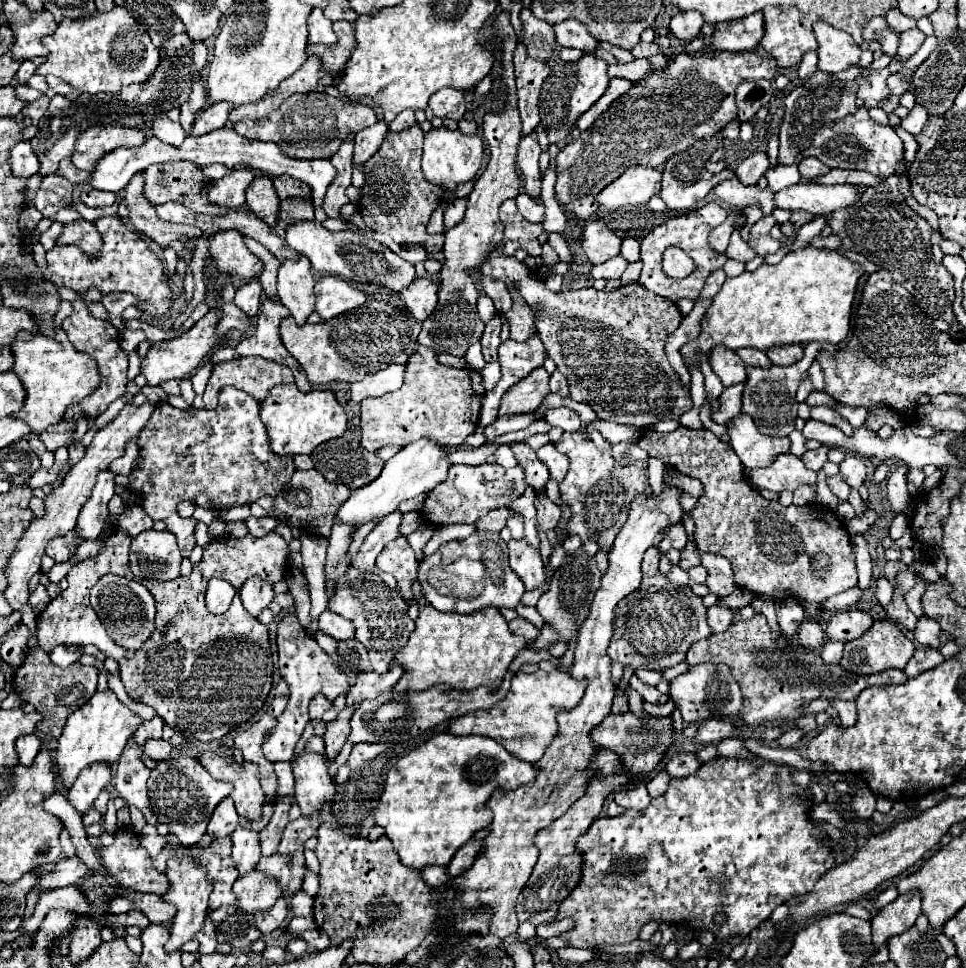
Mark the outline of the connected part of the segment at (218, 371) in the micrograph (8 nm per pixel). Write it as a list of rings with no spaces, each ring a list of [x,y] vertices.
[[[243,357],[239,361],[215,363],[207,389],[203,393],[205,409],[217,407],[217,395],[227,385],[233,385],[249,393],[253,399],[261,401],[261,397],[265,397],[277,383],[293,383],[293,373],[289,367],[275,361],[265,361],[261,357]]]

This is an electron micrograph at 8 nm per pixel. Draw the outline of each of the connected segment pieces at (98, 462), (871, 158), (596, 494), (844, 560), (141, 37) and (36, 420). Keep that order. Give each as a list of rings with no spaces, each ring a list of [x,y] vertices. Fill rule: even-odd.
[[[147,401],[145,405],[141,407],[135,407],[135,405],[125,405],[121,409],[121,413],[105,427],[101,429],[93,443],[89,445],[87,449],[87,455],[71,467],[71,471],[65,475],[65,483],[59,485],[57,489],[53,489],[51,495],[47,495],[45,499],[45,507],[47,507],[47,515],[45,517],[37,517],[33,519],[33,523],[29,525],[29,529],[23,533],[23,537],[17,541],[17,551],[13,553],[11,561],[9,561],[9,567],[5,569],[5,575],[9,579],[9,587],[5,589],[5,597],[7,601],[11,603],[11,607],[15,611],[21,613],[21,617],[25,619],[25,625],[29,627],[29,639],[35,637],[37,633],[37,615],[35,611],[29,607],[27,599],[29,599],[29,591],[27,591],[27,583],[29,579],[41,569],[41,555],[45,553],[45,545],[47,541],[57,535],[57,533],[69,533],[73,527],[75,527],[75,521],[77,521],[77,515],[81,511],[81,507],[87,503],[87,499],[91,497],[91,489],[95,485],[95,479],[97,479],[97,473],[101,469],[105,469],[113,459],[121,457],[125,453],[125,443],[131,439],[131,437],[139,437],[141,429],[147,425],[151,413],[153,413],[153,405]]]
[[[859,107],[855,115],[847,115],[843,119],[831,121],[825,127],[821,127],[811,139],[809,145],[797,155],[797,163],[805,157],[815,157],[823,161],[829,167],[839,167],[839,169],[859,169],[859,171],[869,171],[875,177],[891,177],[895,173],[897,161],[903,157],[903,141],[895,133],[891,125],[883,127],[877,125],[869,113],[867,107]]]
[[[583,431],[563,433],[555,443],[557,451],[565,453],[571,461],[567,477],[561,481],[561,497],[573,509],[569,521],[569,535],[579,535],[581,541],[595,539],[599,547],[611,549],[617,529],[627,519],[631,501],[637,495],[651,495],[647,479],[647,461],[635,461],[631,465],[621,465],[611,457],[611,451],[597,449]]]
[[[675,429],[671,433],[655,433],[655,439],[649,439],[649,437],[641,437],[639,443],[637,443],[641,449],[645,449],[651,457],[657,457],[661,459],[665,465],[673,465],[679,473],[683,475],[689,475],[689,477],[695,477],[699,479],[703,485],[705,485],[705,495],[699,497],[699,505],[695,511],[691,511],[691,517],[695,519],[695,543],[697,543],[697,549],[703,551],[703,553],[715,553],[715,555],[723,555],[725,559],[731,561],[731,567],[733,567],[733,573],[735,573],[735,583],[743,589],[749,589],[753,591],[755,595],[769,595],[773,599],[785,599],[785,597],[797,597],[797,599],[805,599],[809,603],[809,607],[817,607],[819,603],[823,603],[825,599],[829,599],[831,595],[835,593],[843,593],[851,587],[857,585],[857,571],[855,571],[855,555],[853,555],[853,547],[851,547],[851,539],[843,527],[843,523],[839,521],[839,517],[829,509],[829,507],[797,507],[797,505],[791,505],[791,507],[783,507],[779,505],[779,501],[767,501],[759,495],[757,489],[751,489],[751,485],[745,481],[743,477],[743,465],[739,461],[739,457],[733,453],[733,449],[725,447],[725,443],[713,435],[709,429],[703,429],[703,431],[689,431],[689,429]]]
[[[113,7],[107,13],[95,13],[93,17],[85,19],[63,19],[57,27],[57,31],[43,39],[43,43],[49,45],[49,57],[43,65],[37,67],[37,75],[55,75],[69,83],[71,87],[83,91],[83,93],[119,93],[125,85],[131,83],[143,83],[151,77],[151,73],[159,65],[159,49],[151,43],[151,37],[145,33],[145,29],[133,19],[133,15],[127,9]]]
[[[62,301],[56,315],[55,337],[19,333],[17,339],[13,341],[13,353],[15,353],[13,371],[19,375],[19,379],[25,385],[25,391],[27,391],[23,411],[15,413],[15,417],[23,419],[31,427],[33,435],[41,435],[49,425],[61,421],[65,411],[71,405],[85,399],[101,383],[97,361],[91,359],[87,353],[77,351],[73,347],[73,343],[69,341],[69,337],[61,329],[63,320],[69,317],[72,312],[71,303]]]

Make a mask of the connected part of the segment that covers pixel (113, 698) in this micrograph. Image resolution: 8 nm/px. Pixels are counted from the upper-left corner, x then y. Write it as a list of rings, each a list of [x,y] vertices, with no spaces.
[[[111,689],[97,691],[81,709],[69,715],[63,735],[59,737],[59,749],[55,753],[55,761],[59,765],[59,779],[63,781],[63,785],[71,787],[81,769],[85,769],[95,761],[115,763],[121,757],[127,739],[137,731],[141,723],[143,719],[137,717],[137,713],[133,713],[127,705],[123,705]]]

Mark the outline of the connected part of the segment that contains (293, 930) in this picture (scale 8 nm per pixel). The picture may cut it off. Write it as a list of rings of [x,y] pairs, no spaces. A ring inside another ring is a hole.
[[[309,915],[309,917],[293,917],[289,921],[289,933],[291,933],[291,937],[299,937],[307,929],[317,929],[317,923],[313,921],[313,915]]]

